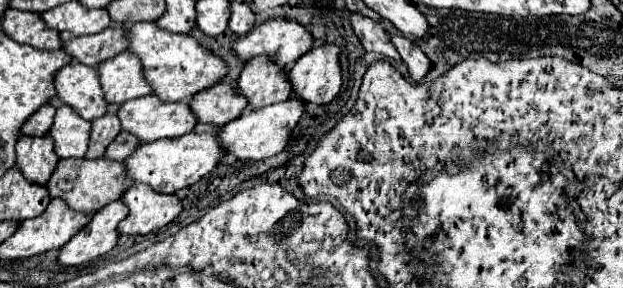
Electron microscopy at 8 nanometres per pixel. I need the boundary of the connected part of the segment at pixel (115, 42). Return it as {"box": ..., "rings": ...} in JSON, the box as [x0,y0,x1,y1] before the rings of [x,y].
{"box":[61,28,127,66],"rings":[[[107,28],[99,34],[89,34],[89,36],[73,36],[71,32],[61,32],[61,44],[63,52],[69,54],[73,60],[87,64],[87,66],[97,66],[107,58],[117,56],[127,48],[127,42],[123,38],[125,28]]]}

